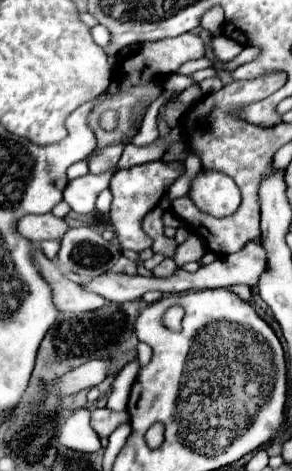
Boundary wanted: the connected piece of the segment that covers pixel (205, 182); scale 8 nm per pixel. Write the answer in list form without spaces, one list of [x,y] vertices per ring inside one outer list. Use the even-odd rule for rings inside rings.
[[[198,172],[188,194],[200,210],[212,216],[228,216],[240,204],[240,190],[234,180],[218,172]]]

